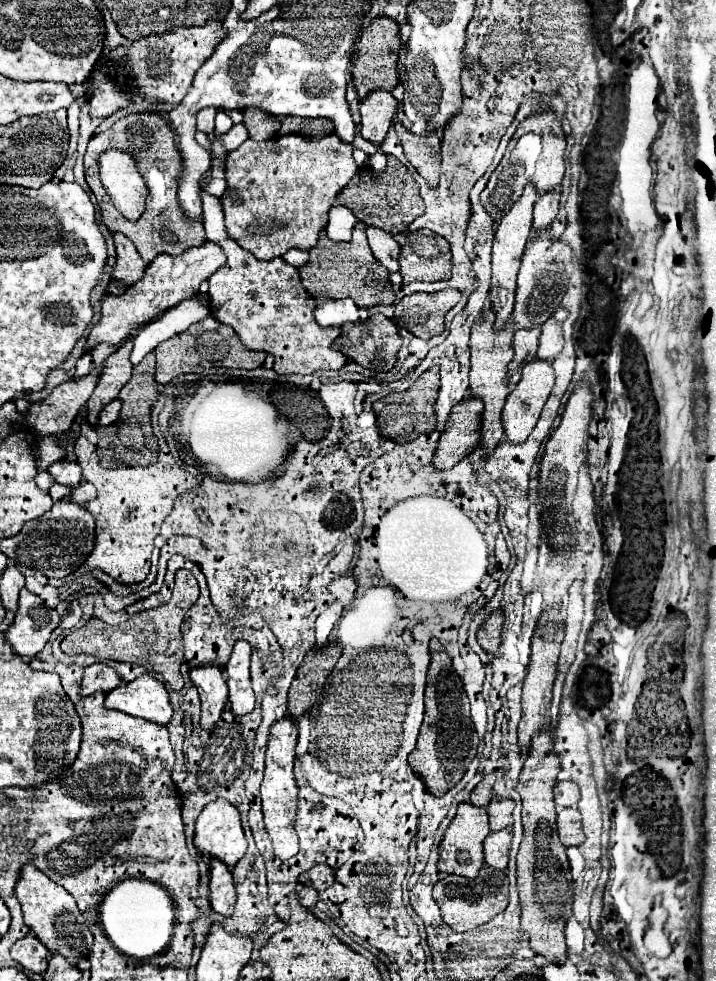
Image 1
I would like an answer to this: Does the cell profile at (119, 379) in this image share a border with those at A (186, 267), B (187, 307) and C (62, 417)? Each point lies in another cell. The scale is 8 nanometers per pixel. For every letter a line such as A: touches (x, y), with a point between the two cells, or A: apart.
A: touches (126, 337)
B: touches (131, 350)
C: touches (93, 389)

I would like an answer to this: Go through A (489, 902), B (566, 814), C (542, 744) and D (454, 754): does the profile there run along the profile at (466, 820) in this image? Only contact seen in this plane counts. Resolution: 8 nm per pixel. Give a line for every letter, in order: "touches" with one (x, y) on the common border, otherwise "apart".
A: touches (464, 875)
B: apart
C: apart
D: apart

